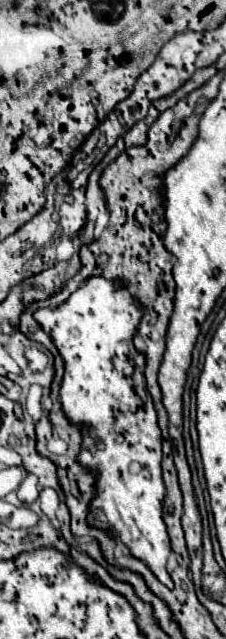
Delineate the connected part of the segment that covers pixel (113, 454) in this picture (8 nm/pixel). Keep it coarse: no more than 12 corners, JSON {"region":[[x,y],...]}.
{"region":[[90,278],[34,312],[60,350],[60,400],[98,434],[114,536],[170,588],[156,410],[138,394],[142,308]]}

